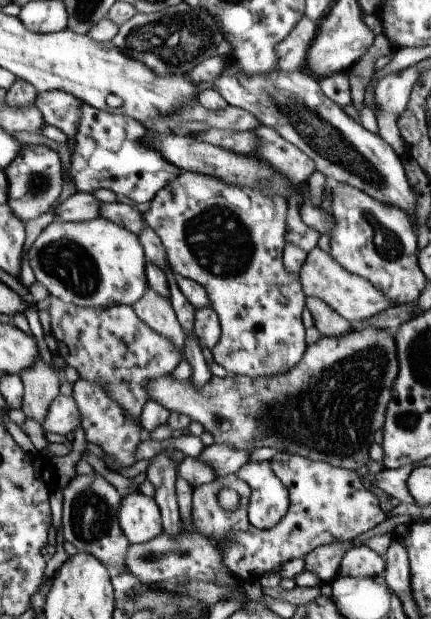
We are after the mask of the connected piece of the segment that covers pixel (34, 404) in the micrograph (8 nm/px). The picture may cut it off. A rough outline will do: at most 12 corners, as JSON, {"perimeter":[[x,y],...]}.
{"perimeter":[[41,358],[19,376],[21,409],[42,425],[61,392],[59,376]]}

